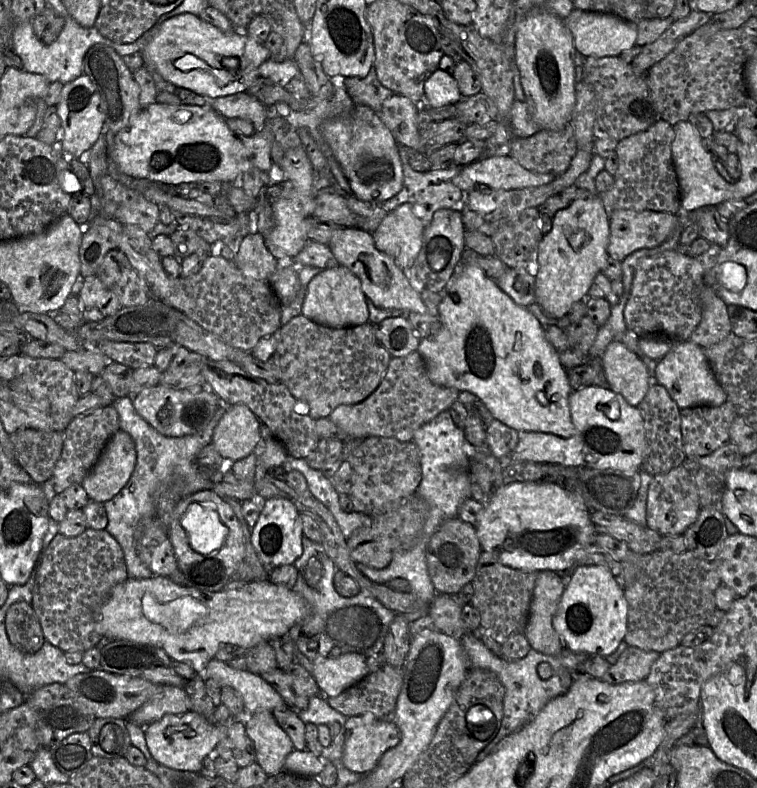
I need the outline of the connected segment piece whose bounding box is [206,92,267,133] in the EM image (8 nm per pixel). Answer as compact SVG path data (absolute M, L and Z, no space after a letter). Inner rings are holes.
M246 92L210 99L207 105L227 119L244 119L251 122L255 133L260 132L267 122L267 107Z

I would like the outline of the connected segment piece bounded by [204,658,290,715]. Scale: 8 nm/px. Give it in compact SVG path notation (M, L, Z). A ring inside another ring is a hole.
M213 658L207 664L204 676L216 681L220 687L228 686L236 690L242 697L247 715L262 710L272 712L290 708L260 675L249 670L236 670Z

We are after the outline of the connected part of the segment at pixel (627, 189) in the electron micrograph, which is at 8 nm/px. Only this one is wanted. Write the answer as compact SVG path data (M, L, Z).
M658 120L648 129L618 142L616 147L618 169L614 174L614 184L609 190L599 193L594 179L583 173L558 195L571 202L598 196L608 213L614 210L630 209L678 214L682 210L680 186L672 160L674 138L674 127L664 120Z

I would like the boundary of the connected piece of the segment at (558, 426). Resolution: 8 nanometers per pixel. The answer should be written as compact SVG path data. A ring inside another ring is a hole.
M475 265L457 266L451 280L443 291L443 298L438 306L438 319L442 327L437 334L421 340L417 352L422 356L430 380L440 386L455 388L459 391L469 391L476 395L489 409L494 419L515 429L518 432L542 432L551 433L564 438L574 435L575 427L572 422L569 399L573 392L567 377L567 370L561 364L557 351L547 341L543 326L538 319L525 307L516 304L506 293L496 284L496 281L488 278L482 269Z

